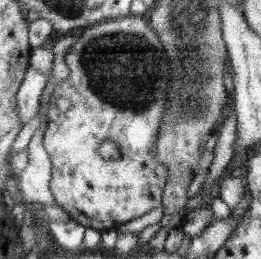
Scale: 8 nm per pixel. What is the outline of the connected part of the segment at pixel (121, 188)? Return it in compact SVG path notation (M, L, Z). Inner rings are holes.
M142 16L112 18L86 28L78 40L68 48L64 62L68 66L68 78L56 84L48 100L48 122L44 130L44 152L50 158L50 184L56 206L60 206L72 222L86 228L116 230L130 220L136 220L154 208L162 206L164 186L168 182L166 168L156 160L154 144L158 138L158 124L164 114L166 88L168 88L168 64L164 48ZM104 142L114 142L120 160L104 160L98 156L98 148Z

